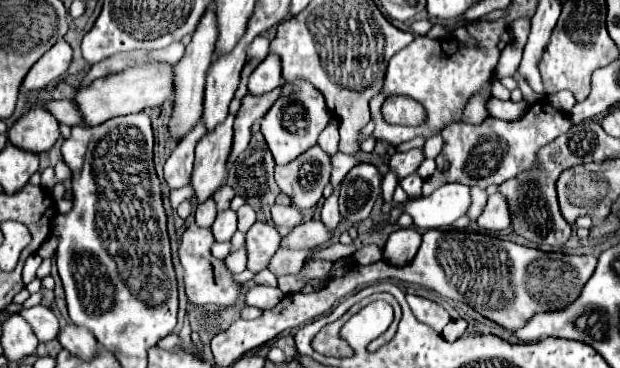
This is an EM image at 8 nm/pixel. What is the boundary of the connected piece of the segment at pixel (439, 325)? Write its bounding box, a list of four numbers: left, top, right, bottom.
[406,294,452,333]

